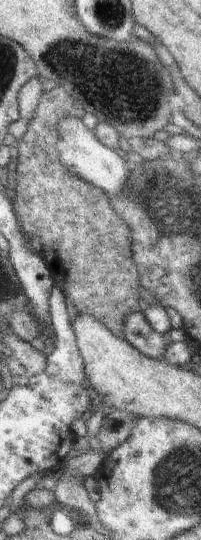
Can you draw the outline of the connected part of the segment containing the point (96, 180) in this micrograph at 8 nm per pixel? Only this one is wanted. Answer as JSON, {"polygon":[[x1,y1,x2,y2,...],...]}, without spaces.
{"polygon":[[68,115,58,123,58,159,60,163,78,179,82,179,90,185,94,185,96,189,104,191,104,193,120,193,130,171,131,166,123,154,115,148,105,146,98,141,94,131,88,129,80,117,76,115]]}

